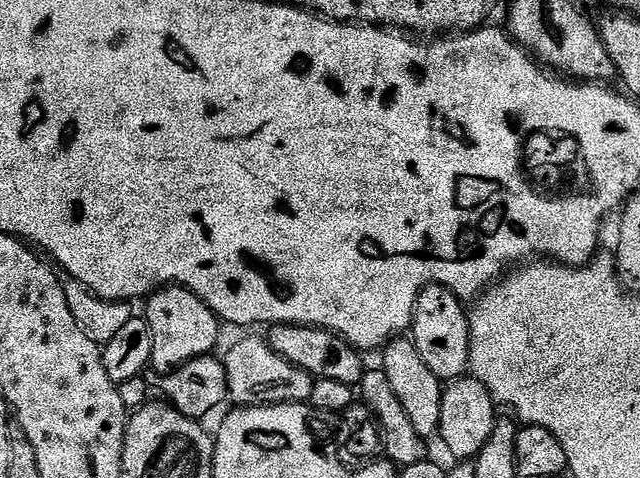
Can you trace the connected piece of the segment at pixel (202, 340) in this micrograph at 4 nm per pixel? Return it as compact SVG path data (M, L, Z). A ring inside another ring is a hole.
M175 284L166 286L148 295L146 305L148 307L142 310L142 314L148 319L154 336L151 369L157 370L158 375L165 376L188 361L206 357L215 351L220 342L222 323L194 291Z

